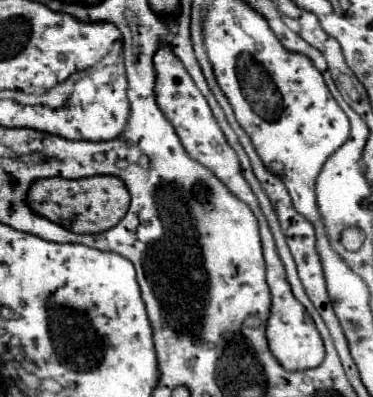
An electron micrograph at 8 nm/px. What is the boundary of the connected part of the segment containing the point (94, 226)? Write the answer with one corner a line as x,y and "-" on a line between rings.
94,175
84,179
62,179
46,177
36,179
26,197
30,209
54,223
68,221
70,231
74,233
102,233
114,227
130,207
130,193
118,177
112,175

